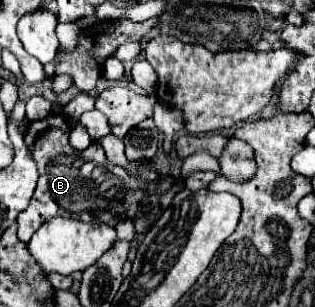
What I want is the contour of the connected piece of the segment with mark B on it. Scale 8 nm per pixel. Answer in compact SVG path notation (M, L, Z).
M55 113L43 121L33 121L27 125L25 143L37 163L39 183L27 211L17 217L19 239L23 243L29 243L37 227L51 217L67 217L83 223L109 223L111 227L123 219L133 219L141 207L141 201L147 197L143 185L159 179L159 173L151 161L141 161L137 175L131 177L125 169L109 163L105 151L97 143L85 151L75 151L69 145L69 131L71 127L67 119Z

